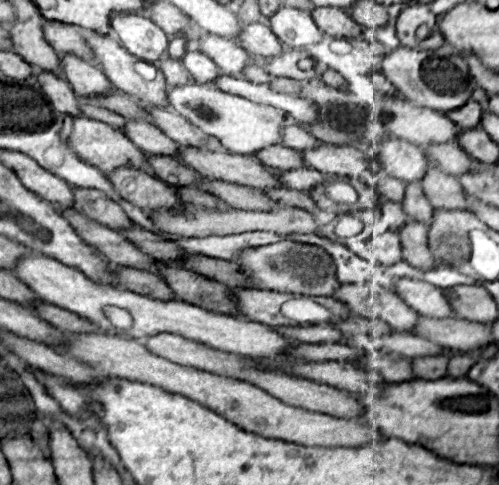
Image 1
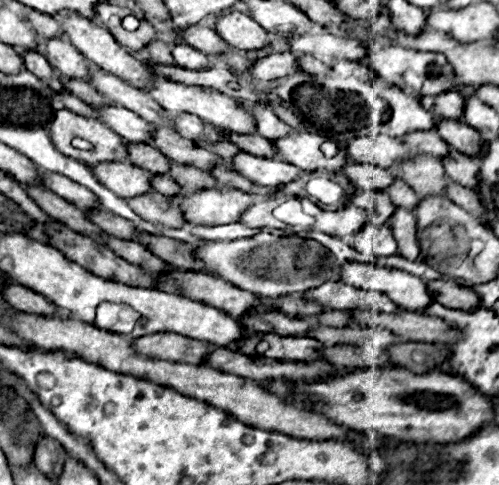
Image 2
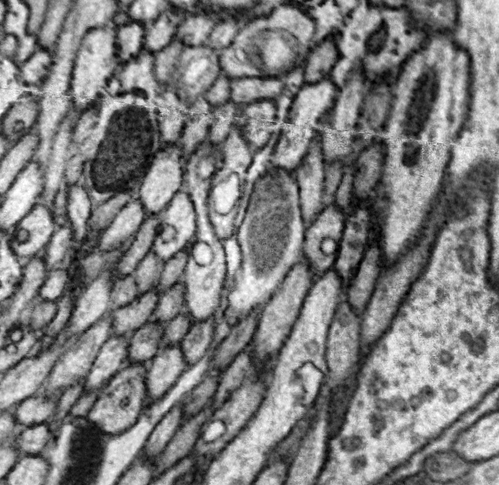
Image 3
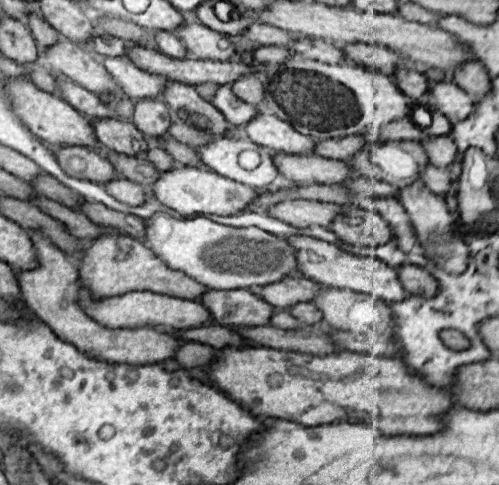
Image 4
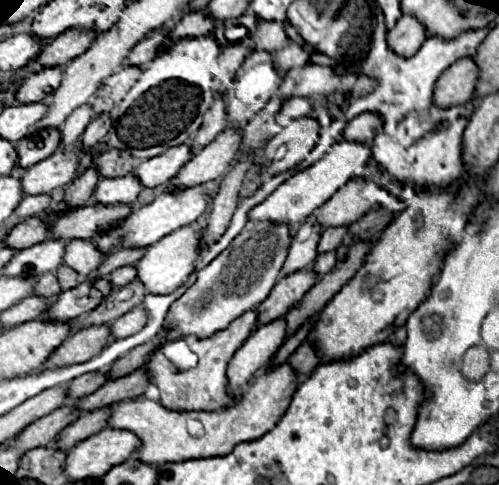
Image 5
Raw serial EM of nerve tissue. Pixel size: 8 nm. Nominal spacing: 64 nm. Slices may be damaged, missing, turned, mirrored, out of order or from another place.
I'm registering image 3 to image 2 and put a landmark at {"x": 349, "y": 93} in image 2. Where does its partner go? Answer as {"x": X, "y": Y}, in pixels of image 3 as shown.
{"x": 114, "y": 125}

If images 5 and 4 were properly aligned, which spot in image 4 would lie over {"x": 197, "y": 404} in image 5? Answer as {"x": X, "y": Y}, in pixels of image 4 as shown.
{"x": 85, "y": 286}

